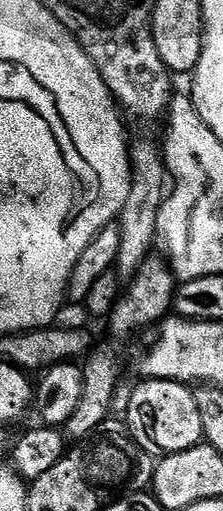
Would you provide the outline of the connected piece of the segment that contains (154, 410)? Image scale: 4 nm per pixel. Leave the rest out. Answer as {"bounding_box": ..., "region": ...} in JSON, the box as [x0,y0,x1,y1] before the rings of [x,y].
{"bounding_box":[126,380,203,458],"region":[[[148,380],[134,388],[126,404],[126,424],[130,437],[139,448],[155,458],[180,454],[203,443],[200,426],[200,409],[196,406],[194,392],[187,385],[175,380]]]}

